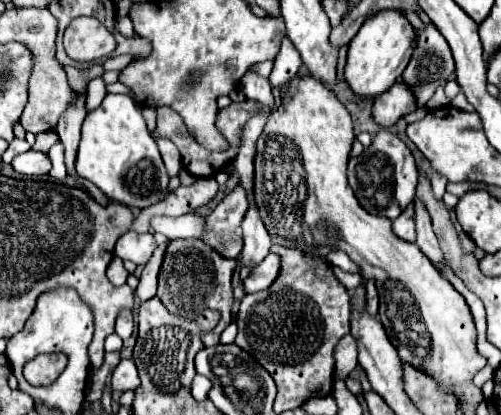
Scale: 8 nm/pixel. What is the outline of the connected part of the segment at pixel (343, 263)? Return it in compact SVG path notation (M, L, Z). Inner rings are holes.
M330 252L330 264L342 268L344 272L352 272L352 274L358 274L358 272L360 272L358 264L352 262L352 260L350 260L346 254L342 254L342 252Z

